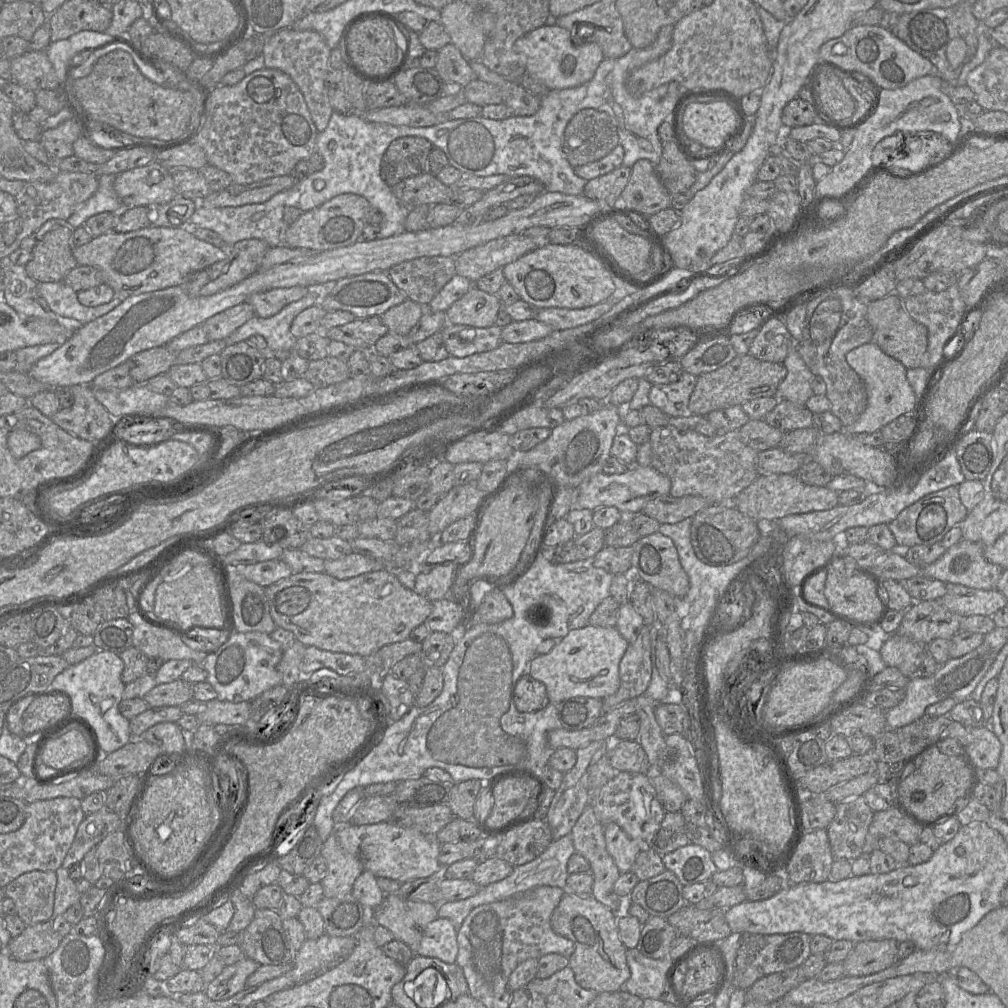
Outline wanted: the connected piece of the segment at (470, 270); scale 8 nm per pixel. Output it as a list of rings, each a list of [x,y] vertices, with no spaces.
[[[523,234],[491,240],[456,256],[456,275],[463,276],[475,283],[481,277],[496,269],[502,269],[536,248],[535,241]]]

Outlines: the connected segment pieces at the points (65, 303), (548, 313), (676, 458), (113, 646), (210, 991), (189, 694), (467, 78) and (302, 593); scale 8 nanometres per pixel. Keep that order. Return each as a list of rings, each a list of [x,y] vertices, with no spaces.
[[[64,281],[40,282],[37,285],[38,293],[54,313],[67,322],[79,322],[81,325],[105,315],[127,298],[114,296],[108,303],[87,307],[78,301],[77,292]]]
[[[609,298],[597,305],[581,309],[542,308],[538,310],[536,320],[551,326],[553,330],[575,328],[600,318],[614,304],[614,301],[611,301]]]
[[[668,424],[652,429],[650,444],[651,467],[670,479],[672,497],[692,495],[701,496],[710,504],[729,503],[761,475],[759,452],[742,442],[739,431],[707,437]]]
[[[127,618],[102,621],[93,634],[94,645],[99,650],[120,654],[132,646],[133,625]]]
[[[245,957],[226,966],[218,977],[206,985],[204,991],[213,1001],[229,999],[246,988],[246,980],[259,966],[256,961]]]
[[[181,678],[157,684],[143,697],[150,707],[180,707],[191,698],[193,698],[193,684]]]
[[[452,43],[438,51],[435,69],[445,83],[457,83],[464,87],[477,79],[470,61]]]
[[[377,570],[347,579],[337,579],[325,572],[292,573],[265,587],[269,611],[276,627],[291,631],[295,639],[319,649],[369,656],[381,647],[409,638],[411,631],[424,623],[432,611],[432,602],[403,586],[396,571]]]

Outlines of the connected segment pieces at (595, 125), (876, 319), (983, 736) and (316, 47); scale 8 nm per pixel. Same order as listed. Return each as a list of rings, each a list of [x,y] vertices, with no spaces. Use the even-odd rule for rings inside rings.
[[[583,109],[567,124],[562,151],[572,167],[602,159],[617,145],[617,127],[610,116],[595,109]]]
[[[896,293],[868,303],[867,320],[873,330],[872,343],[892,358],[901,362],[905,368],[927,369],[927,328],[910,317],[904,306],[904,299]]]
[[[990,726],[970,728],[965,749],[979,768],[997,768],[1002,745]]]
[[[291,27],[271,34],[262,49],[264,66],[283,71],[298,86],[318,132],[322,132],[327,127],[331,114],[334,111],[325,88],[325,79],[330,70],[330,52],[331,48],[320,33],[314,30],[298,31]]]

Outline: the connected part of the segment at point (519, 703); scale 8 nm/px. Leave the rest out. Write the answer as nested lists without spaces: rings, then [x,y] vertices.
[[[524,674],[517,681],[513,698],[516,709],[523,713],[538,711],[550,703],[545,685],[530,674]]]

